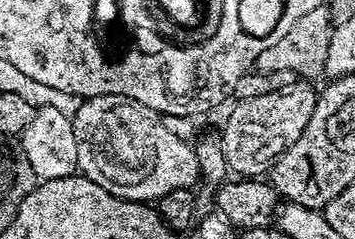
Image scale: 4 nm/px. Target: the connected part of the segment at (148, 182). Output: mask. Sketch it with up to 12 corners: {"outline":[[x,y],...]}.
{"outline":[[140,109],[102,115],[92,181],[155,203],[201,180],[195,148]]}

